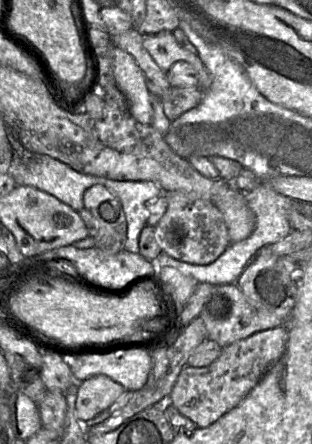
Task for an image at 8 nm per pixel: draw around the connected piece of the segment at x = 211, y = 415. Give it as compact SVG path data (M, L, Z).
M284 325L262 330L223 347L219 357L207 366L185 366L170 392L168 402L198 427L213 424L238 406L282 356L287 336Z

